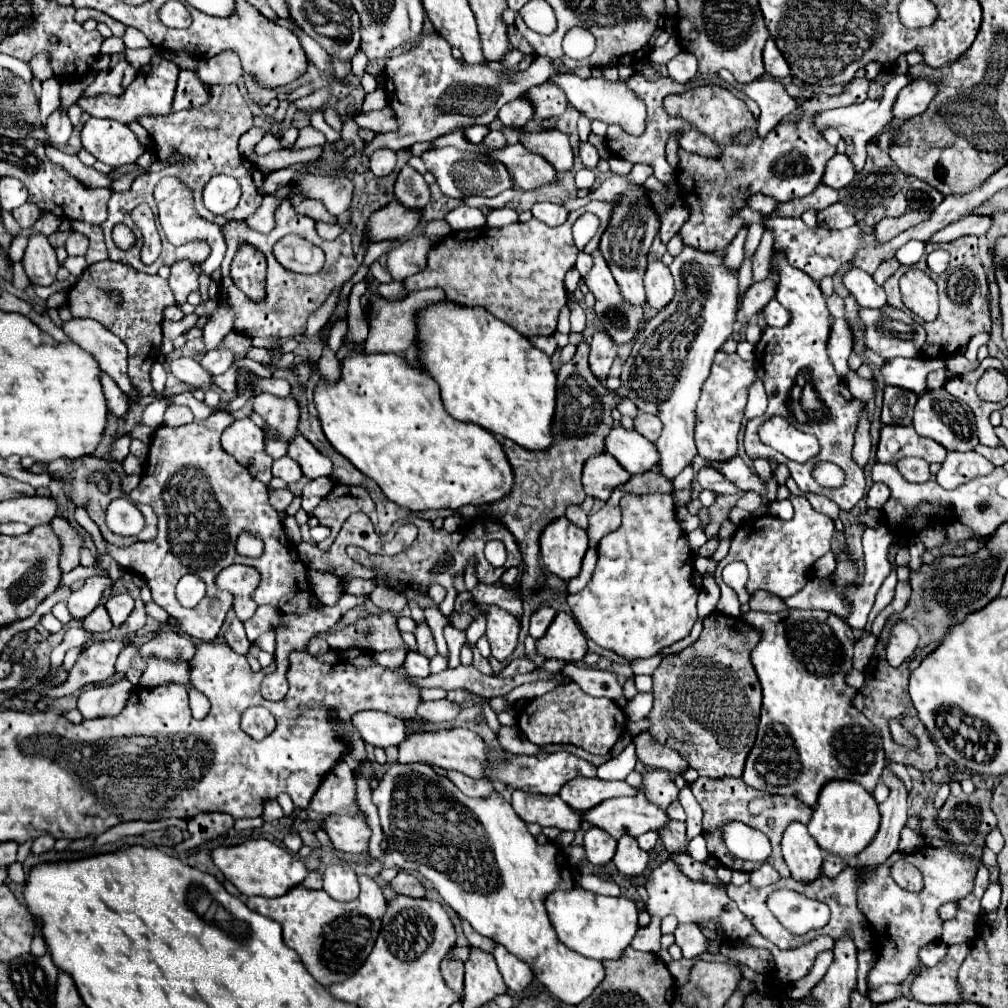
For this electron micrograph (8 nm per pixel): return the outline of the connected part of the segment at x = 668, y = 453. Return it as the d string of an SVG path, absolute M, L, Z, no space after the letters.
M685 246L679 256L669 266L675 278L675 298L673 304L667 304L663 312L657 312L655 318L647 320L643 336L637 338L631 356L623 364L621 382L625 388L625 396L633 400L633 404L643 412L653 412L663 422L663 432L655 442L659 452L659 472L673 480L695 456L697 448L693 442L693 408L699 400L699 392L703 382L709 376L713 356L721 348L721 344L733 334L735 330L735 314L739 308L739 272L731 270L723 264L719 252L703 252L697 248Z

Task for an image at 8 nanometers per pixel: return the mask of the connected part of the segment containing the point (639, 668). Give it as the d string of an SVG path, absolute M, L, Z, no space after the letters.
M661 654L653 656L653 658L637 658L637 660L631 660L629 666L631 666L631 670L633 670L635 676L637 674L653 674L653 670L659 666L661 658L663 658Z

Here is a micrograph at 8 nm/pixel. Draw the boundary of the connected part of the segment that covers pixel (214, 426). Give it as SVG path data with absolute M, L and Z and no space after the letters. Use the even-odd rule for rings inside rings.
M213 414L205 420L193 420L191 424L183 424L179 428L161 426L159 430L155 430L153 442L149 446L149 460L147 460L147 468L145 468L147 474L143 474L139 486L133 490L133 500L139 504L149 504L155 510L155 514L159 516L159 534L153 542L137 542L129 548L109 546L109 554L119 562L121 568L127 568L127 570L133 570L133 572L145 576L147 586L151 588L151 594L153 594L153 602L157 602L163 610L167 610L177 620L181 632L189 634L191 638L203 640L203 642L215 640L215 636L219 634L219 628L225 620L225 608L229 610L233 606L233 596L219 592L213 584L213 576L221 568L225 568L227 562L253 566L261 574L261 582L253 592L253 600L257 604L273 604L275 608L279 608L281 624L287 626L287 628L277 628L275 662L277 662L277 668L289 668L291 652L307 652L307 644L313 636L319 636L319 634L331 630L349 608L363 604L365 598L345 592L335 606L321 606L321 608L309 606L311 588L309 588L309 580L307 580L307 566L299 560L295 546L289 546L289 540L283 532L283 524L281 524L277 512L269 504L267 486L261 484L259 480L255 480L253 476L249 476L249 472L233 456L229 456L219 444L221 432L231 422L233 422L231 414ZM241 530L257 532L263 538L265 552L261 558L245 558L235 552L235 538L239 536ZM195 572L207 584L207 596L195 608L187 610L177 602L175 586L183 574L195 574Z

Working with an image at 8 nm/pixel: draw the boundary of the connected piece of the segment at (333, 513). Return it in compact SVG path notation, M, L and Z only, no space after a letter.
M363 488L363 494L365 494L367 498L351 496L351 494L337 496L337 492L331 490L331 492L319 502L319 506L313 510L313 516L319 520L319 524L331 528L331 536L317 544L319 550L327 552L327 550L331 548L331 544L333 544L339 528L341 528L343 522L349 518L349 514L353 514L353 512L369 512L369 508L373 508L371 496L369 496L369 492L367 492L365 488Z

